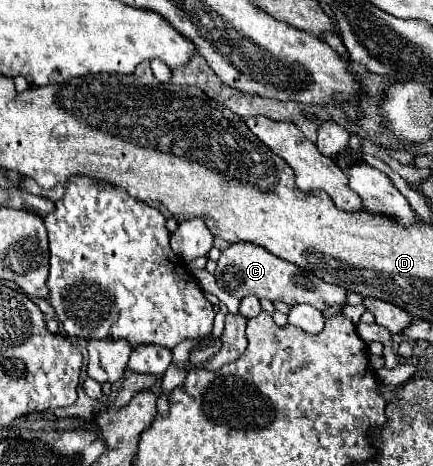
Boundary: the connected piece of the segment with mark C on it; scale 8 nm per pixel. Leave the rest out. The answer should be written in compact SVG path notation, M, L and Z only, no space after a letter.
M244 241L232 243L228 249L222 251L214 277L224 291L240 299L248 295L256 295L258 299L284 301L288 305L308 303L318 311L324 311L326 307L332 307L332 305L340 305L340 307L346 305L346 295L348 295L344 287L324 283L314 273L306 273L302 267L288 263L254 243L244 243Z

